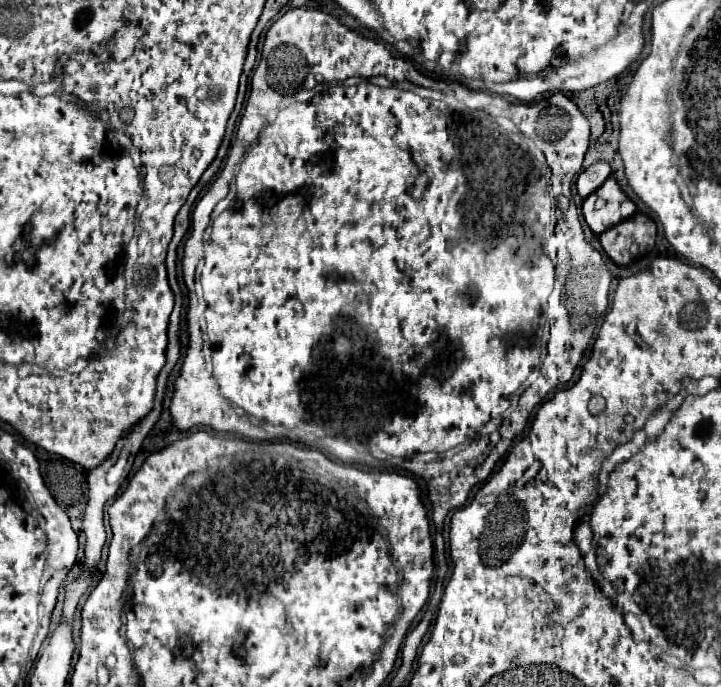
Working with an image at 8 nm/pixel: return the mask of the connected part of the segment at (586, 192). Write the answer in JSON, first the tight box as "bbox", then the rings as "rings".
{"bbox":[576,162,610,198],"rings":[[[596,162],[588,170],[584,170],[576,182],[580,198],[588,198],[594,190],[598,190],[598,186],[602,186],[602,182],[606,182],[608,176],[610,176],[610,166],[606,162]]]}

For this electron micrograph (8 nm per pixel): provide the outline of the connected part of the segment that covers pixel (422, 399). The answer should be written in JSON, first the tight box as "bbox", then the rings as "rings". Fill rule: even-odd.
{"bbox":[170,8,612,526],"rings":[[[294,8],[294,10],[290,10],[290,12],[286,12],[286,14],[284,14],[284,16],[282,16],[282,18],[278,18],[278,20],[276,20],[276,22],[274,22],[274,24],[272,24],[272,28],[270,28],[270,30],[268,30],[268,32],[266,32],[266,40],[264,40],[264,48],[262,48],[262,60],[260,60],[260,64],[258,64],[258,68],[256,68],[256,70],[254,70],[254,76],[252,76],[252,84],[250,84],[250,88],[252,88],[252,90],[250,90],[250,96],[248,96],[248,102],[246,102],[246,108],[244,108],[244,114],[242,114],[242,118],[240,118],[240,122],[238,122],[238,128],[236,128],[236,136],[234,136],[234,138],[236,138],[236,140],[234,140],[234,142],[232,142],[232,146],[230,146],[230,149],[229,149],[229,152],[228,152],[228,154],[227,154],[227,157],[226,157],[226,161],[225,161],[225,164],[224,164],[224,170],[222,170],[222,172],[220,172],[220,174],[218,174],[218,178],[216,178],[216,180],[214,180],[214,182],[212,182],[212,186],[210,186],[210,190],[208,190],[208,192],[206,192],[206,194],[204,194],[204,198],[202,198],[202,200],[200,200],[200,202],[198,202],[198,206],[196,206],[196,210],[194,210],[194,214],[192,214],[192,232],[190,232],[190,236],[188,236],[188,240],[186,240],[186,246],[184,246],[184,260],[182,260],[182,272],[184,272],[184,282],[186,282],[186,286],[188,286],[188,290],[190,290],[190,310],[188,310],[188,332],[190,332],[190,344],[188,344],[188,350],[186,350],[186,356],[184,356],[184,364],[182,364],[182,372],[180,372],[180,376],[178,376],[178,380],[176,380],[176,392],[174,392],[174,398],[172,398],[172,406],[170,406],[170,412],[172,412],[172,420],[174,420],[174,424],[176,424],[176,426],[178,426],[178,430],[182,430],[182,432],[186,432],[186,430],[190,430],[190,428],[192,428],[192,426],[210,426],[210,428],[214,428],[214,430],[218,430],[218,432],[222,432],[222,434],[236,434],[236,436],[239,436],[239,437],[242,437],[242,438],[244,438],[244,439],[248,439],[248,440],[258,440],[258,441],[273,441],[273,440],[279,440],[279,441],[286,441],[286,442],[287,442],[287,440],[289,440],[289,441],[291,441],[291,442],[295,442],[295,443],[299,443],[299,444],[302,444],[302,445],[309,445],[309,446],[312,446],[312,445],[314,445],[314,444],[313,444],[313,441],[314,441],[314,439],[321,439],[321,438],[318,438],[318,437],[317,437],[317,438],[308,438],[308,437],[307,437],[307,431],[306,431],[306,430],[307,430],[307,428],[315,428],[315,427],[314,427],[314,426],[313,426],[313,423],[314,423],[314,424],[318,424],[318,426],[322,426],[322,424],[324,424],[324,428],[332,428],[332,430],[336,430],[336,434],[338,434],[338,436],[344,436],[344,438],[346,438],[346,440],[348,440],[348,442],[358,442],[358,444],[364,444],[364,448],[366,448],[366,452],[370,452],[370,454],[372,454],[372,456],[374,456],[374,458],[378,458],[378,456],[402,456],[402,458],[412,458],[412,456],[414,456],[414,454],[422,454],[422,452],[436,452],[436,454],[440,454],[440,452],[446,452],[446,450],[452,450],[452,448],[456,448],[456,446],[462,446],[462,444],[464,444],[464,442],[466,442],[466,444],[464,444],[464,454],[466,454],[466,460],[468,460],[468,462],[478,462],[478,458],[482,458],[482,454],[488,454],[488,458],[484,458],[484,460],[482,460],[482,462],[480,462],[480,464],[466,464],[466,466],[462,466],[462,468],[456,468],[456,470],[452,470],[452,472],[448,472],[448,474],[442,474],[442,482],[428,482],[428,484],[430,484],[430,486],[428,486],[428,490],[430,490],[430,500],[432,500],[432,506],[434,506],[434,514],[432,514],[432,516],[434,516],[434,524],[436,524],[436,526],[444,526],[444,522],[446,522],[446,516],[448,516],[448,512],[450,512],[450,508],[452,508],[452,500],[454,500],[454,494],[456,494],[456,508],[460,508],[460,506],[464,506],[464,504],[466,504],[466,500],[468,500],[468,494],[470,494],[470,490],[472,490],[472,488],[474,488],[474,486],[476,486],[476,484],[482,484],[482,482],[486,482],[486,480],[488,480],[488,476],[490,476],[490,474],[492,474],[492,470],[494,470],[494,466],[496,466],[496,464],[498,464],[498,460],[500,460],[500,458],[502,458],[502,457],[503,457],[503,456],[505,456],[505,455],[507,455],[507,453],[508,453],[508,452],[509,452],[509,450],[510,450],[510,448],[511,448],[511,446],[512,446],[512,444],[513,444],[513,442],[514,442],[514,438],[516,438],[516,436],[519,436],[519,435],[520,435],[520,434],[522,434],[522,430],[524,430],[524,429],[525,429],[525,428],[526,428],[526,422],[528,422],[528,416],[530,416],[530,412],[532,412],[532,410],[534,410],[534,406],[536,406],[536,404],[538,404],[538,402],[540,402],[540,400],[542,400],[542,396],[546,396],[546,394],[548,394],[548,392],[550,392],[550,390],[552,390],[552,388],[556,388],[556,386],[560,386],[560,384],[568,384],[568,382],[570,382],[570,380],[572,380],[572,376],[574,376],[574,370],[576,370],[576,368],[578,368],[578,364],[580,364],[580,360],[582,360],[582,356],[584,356],[584,352],[586,352],[586,348],[588,348],[588,344],[590,344],[590,340],[592,340],[592,336],[594,336],[594,330],[596,330],[596,320],[600,320],[600,318],[602,318],[602,316],[604,316],[604,314],[606,314],[606,310],[608,310],[608,288],[610,288],[610,278],[612,278],[612,276],[610,276],[610,272],[608,272],[608,270],[602,270],[602,256],[600,256],[600,252],[596,252],[596,250],[594,250],[594,248],[592,248],[592,246],[590,246],[590,244],[588,244],[588,242],[586,242],[586,240],[584,240],[584,234],[582,234],[582,228],[580,228],[580,220],[578,220],[578,214],[576,214],[576,207],[577,207],[577,206],[576,206],[576,204],[575,204],[575,201],[574,201],[574,198],[573,198],[573,195],[572,195],[572,189],[571,189],[571,187],[572,187],[572,182],[573,182],[573,178],[574,178],[574,177],[575,177],[575,176],[576,176],[576,174],[578,174],[578,172],[580,172],[580,168],[582,168],[582,160],[584,160],[584,154],[586,154],[586,150],[588,150],[588,136],[590,136],[590,124],[588,124],[588,120],[586,120],[586,118],[584,118],[584,114],[582,114],[582,112],[580,112],[580,110],[578,110],[578,106],[576,106],[576,104],[574,104],[574,102],[572,102],[572,100],[570,100],[570,98],[566,98],[566,96],[564,96],[564,94],[560,94],[560,92],[558,92],[558,94],[552,94],[552,96],[548,96],[548,98],[542,98],[542,100],[538,100],[538,102],[532,102],[532,103],[525,103],[525,102],[522,102],[522,100],[519,100],[519,101],[517,101],[517,100],[514,100],[514,99],[513,99],[513,97],[512,97],[512,96],[508,96],[508,94],[498,94],[498,92],[496,92],[496,88],[492,88],[492,90],[494,90],[494,92],[492,92],[492,90],[489,90],[489,91],[481,91],[481,90],[485,90],[485,89],[486,89],[486,90],[488,90],[488,86],[490,86],[490,84],[504,84],[504,82],[488,82],[488,80],[478,80],[478,76],[476,76],[476,78],[474,78],[474,80],[468,80],[468,78],[464,78],[464,84],[465,84],[465,85],[466,85],[466,86],[467,86],[467,87],[469,87],[469,88],[470,88],[470,89],[473,89],[473,90],[470,90],[470,89],[469,89],[469,88],[467,88],[467,87],[465,87],[465,86],[464,86],[464,85],[462,85],[462,84],[461,84],[461,83],[459,83],[459,82],[456,82],[456,81],[447,81],[447,80],[442,80],[442,79],[438,79],[438,78],[430,78],[430,76],[424,76],[424,74],[420,74],[420,72],[418,72],[418,70],[416,70],[416,68],[414,68],[414,64],[412,64],[412,62],[408,62],[408,60],[404,60],[404,58],[400,58],[400,56],[394,56],[394,54],[392,54],[392,52],[390,52],[390,50],[388,50],[388,48],[386,48],[386,46],[384,46],[384,44],[380,44],[380,42],[376,42],[376,40],[372,40],[372,38],[364,38],[364,36],[362,36],[362,34],[358,34],[358,32],[354,32],[354,30],[350,30],[350,28],[346,28],[346,26],[344,26],[344,24],[340,24],[340,22],[338,22],[338,20],[336,20],[336,18],[334,18],[334,16],[330,16],[330,14],[324,14],[324,12],[320,12],[320,10],[304,10],[304,8]],[[402,80],[408,80],[408,82],[412,82],[412,84],[414,84],[414,85],[417,85],[417,84],[418,84],[418,86],[420,86],[420,87],[423,87],[423,86],[424,86],[424,87],[423,87],[423,88],[427,88],[427,89],[431,89],[431,88],[432,88],[432,90],[433,90],[433,91],[437,91],[437,92],[440,92],[440,93],[444,93],[444,94],[446,94],[446,95],[447,95],[447,96],[448,96],[448,97],[450,97],[450,100],[447,100],[447,99],[446,99],[446,100],[433,100],[433,99],[428,99],[428,98],[420,98],[420,96],[416,96],[416,94],[414,94],[414,92],[410,92],[410,90],[403,90],[403,89],[400,89],[400,88],[399,88],[399,86],[400,86],[400,85],[401,85],[401,84],[402,84],[402,83],[403,83],[403,82],[406,82],[406,81],[402,81]],[[546,323],[547,323],[547,324],[548,324],[548,326],[549,326],[549,334],[550,334],[550,336],[549,336],[549,340],[548,340],[548,341],[547,341],[547,343],[546,343],[546,348],[545,348],[545,350],[544,350],[544,351],[543,351],[543,353],[542,353],[542,352],[541,352],[541,349],[540,349],[540,350],[538,350],[538,344],[540,344],[540,335],[541,335],[541,329],[542,329],[542,327],[543,327],[543,326],[544,326],[544,325],[545,325],[545,324],[546,324]],[[207,324],[208,324],[208,336],[210,336],[210,338],[216,338],[216,340],[218,340],[218,344],[216,344],[216,348],[214,348],[214,354],[213,354],[213,343],[212,343],[212,342],[209,342],[209,340],[208,340],[208,336],[207,336]],[[538,358],[540,358],[540,360],[541,360],[541,363],[540,363],[540,368],[539,368],[539,369],[538,369],[538,370],[539,370],[539,376],[538,376],[538,378],[536,378],[536,382],[534,382],[534,386],[530,386],[530,388],[534,388],[534,392],[532,392],[532,394],[530,394],[530,392],[528,392],[528,390],[526,390],[526,392],[524,392],[524,394],[522,394],[522,396],[520,396],[520,400],[518,400],[518,406],[516,406],[516,408],[514,408],[514,410],[510,410],[510,416],[506,416],[506,418],[500,418],[500,420],[498,420],[498,424],[496,424],[496,430],[494,430],[494,432],[484,432],[484,430],[482,430],[482,428],[484,428],[484,426],[486,426],[486,424],[488,424],[488,422],[490,422],[490,420],[494,420],[494,418],[498,418],[498,416],[500,416],[500,414],[502,414],[502,412],[506,412],[506,410],[508,410],[508,406],[510,406],[510,396],[512,396],[512,394],[514,394],[514,392],[516,392],[516,390],[518,390],[518,386],[520,386],[520,384],[522,384],[522,382],[524,382],[524,380],[526,380],[526,378],[528,378],[528,376],[530,376],[530,372],[532,372],[532,370],[534,370],[534,368],[536,368],[536,366],[538,366],[538,362],[540,362],[540,360],[538,360]],[[456,484],[460,484],[460,492],[458,492],[458,490],[456,490],[456,488],[454,488],[454,486],[456,486]]]}

